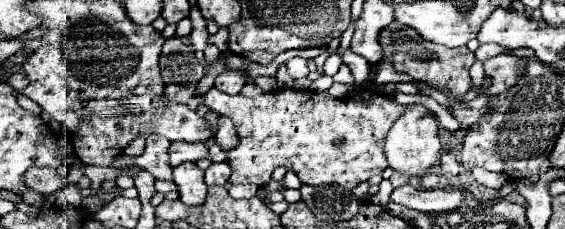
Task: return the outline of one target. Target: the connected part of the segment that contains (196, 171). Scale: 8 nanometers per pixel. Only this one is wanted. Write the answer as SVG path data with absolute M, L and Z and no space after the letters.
M181 163L173 169L173 181L179 187L179 199L189 205L197 207L205 203L207 185L203 181L203 171L195 163Z

